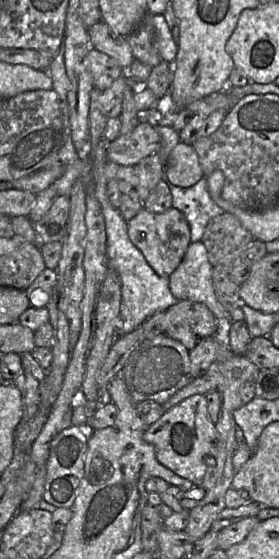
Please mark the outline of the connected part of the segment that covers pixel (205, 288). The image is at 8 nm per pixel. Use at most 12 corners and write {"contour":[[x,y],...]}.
{"contour":[[202,241],[190,243],[168,279],[178,300],[205,304],[217,320],[229,312],[215,295]]}

